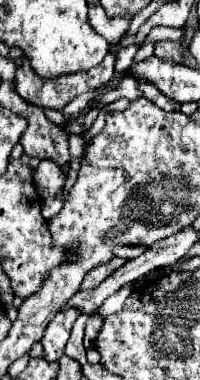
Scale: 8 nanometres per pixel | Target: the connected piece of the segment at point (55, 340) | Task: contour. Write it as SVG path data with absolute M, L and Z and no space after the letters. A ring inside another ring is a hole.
M67 308L67 310L61 310L51 320L51 324L47 326L47 330L45 330L43 338L41 338L47 360L59 360L63 356L63 348L65 348L65 344L69 340L71 326L73 326L73 322L77 318L79 318L79 312L75 308Z

